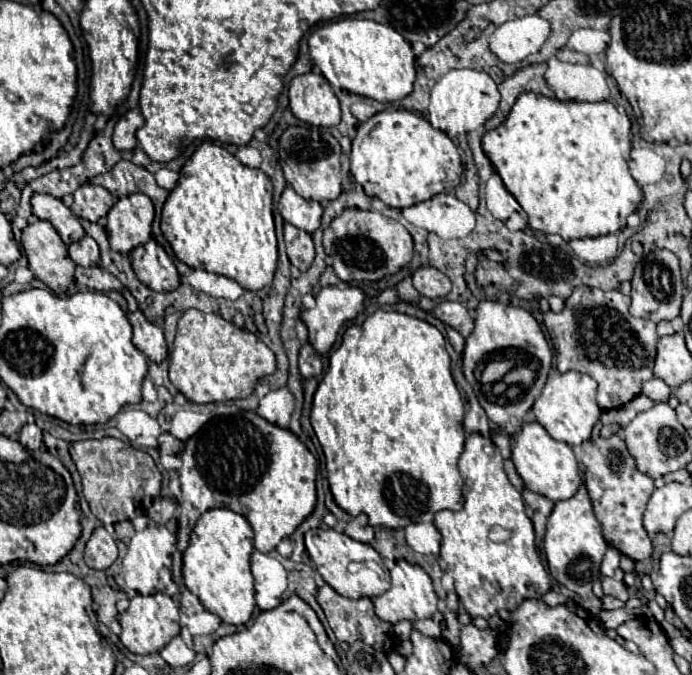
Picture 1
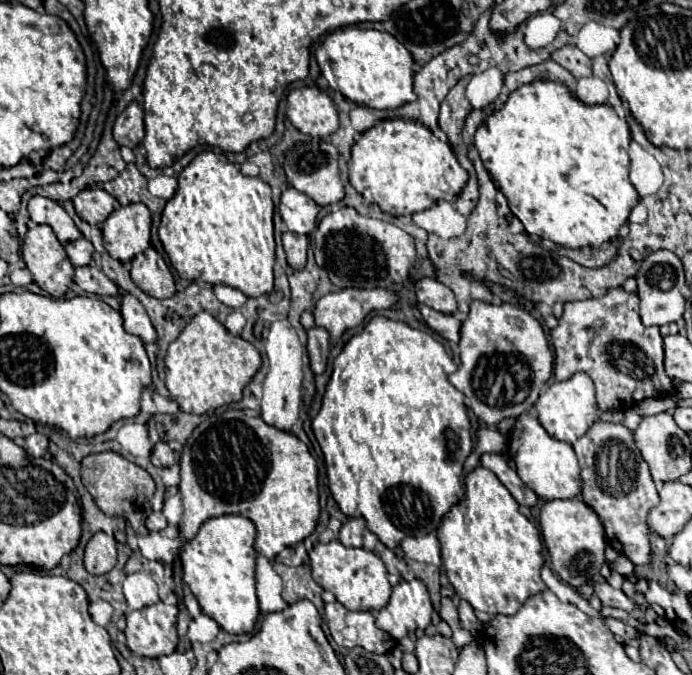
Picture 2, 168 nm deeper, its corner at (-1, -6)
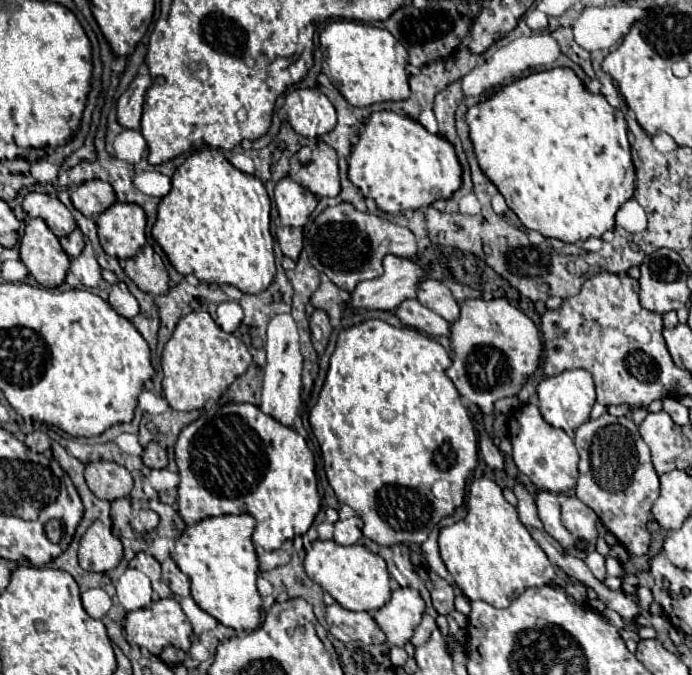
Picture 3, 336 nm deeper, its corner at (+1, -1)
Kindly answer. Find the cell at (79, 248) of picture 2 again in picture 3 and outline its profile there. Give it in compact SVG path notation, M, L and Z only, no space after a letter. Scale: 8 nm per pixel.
M73 229L73 233L69 233L69 235L61 237L59 241L61 241L61 247L63 247L63 251L65 251L65 253L67 253L71 259L73 259L73 257L77 257L77 255L81 253L83 245L85 245L83 233L81 233L79 229Z

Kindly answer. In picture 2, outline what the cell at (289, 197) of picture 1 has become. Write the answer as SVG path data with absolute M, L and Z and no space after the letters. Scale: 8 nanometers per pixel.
M287 188L281 194L281 204L279 204L279 214L287 228L295 234L311 234L317 228L317 214L319 206L301 194L295 188Z

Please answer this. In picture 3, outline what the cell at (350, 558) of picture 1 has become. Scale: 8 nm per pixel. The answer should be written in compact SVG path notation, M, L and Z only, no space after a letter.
M313 541L311 549L305 555L305 571L307 575L321 585L341 607L349 611L377 611L381 609L389 597L389 571L383 557L371 553L363 545L337 545L335 541Z

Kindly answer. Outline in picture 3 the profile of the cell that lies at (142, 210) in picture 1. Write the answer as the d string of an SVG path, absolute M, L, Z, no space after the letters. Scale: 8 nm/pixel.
M115 203L99 215L97 229L103 251L125 261L145 245L145 211L139 205Z

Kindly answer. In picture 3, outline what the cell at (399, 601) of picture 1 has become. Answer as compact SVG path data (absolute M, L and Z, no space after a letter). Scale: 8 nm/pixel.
M399 587L397 591L393 591L389 603L373 613L373 619L381 627L391 645L405 647L415 627L421 623L423 611L425 601L421 599L421 595L411 587Z

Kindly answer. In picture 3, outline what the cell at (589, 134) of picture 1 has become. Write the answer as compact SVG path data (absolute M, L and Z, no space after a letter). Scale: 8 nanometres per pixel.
M555 67L503 85L497 93L467 111L467 123L481 171L499 189L509 209L527 229L561 239L563 243L601 237L615 227L613 217L617 209L633 197L635 167L625 117L603 95L589 93L573 69Z

